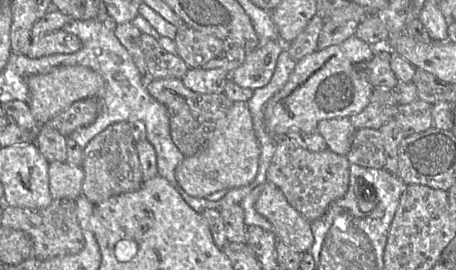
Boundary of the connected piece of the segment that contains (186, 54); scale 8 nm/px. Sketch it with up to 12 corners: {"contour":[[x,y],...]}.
{"contour":[[186,24],[177,28],[176,54],[202,68],[224,51],[223,41]]}

